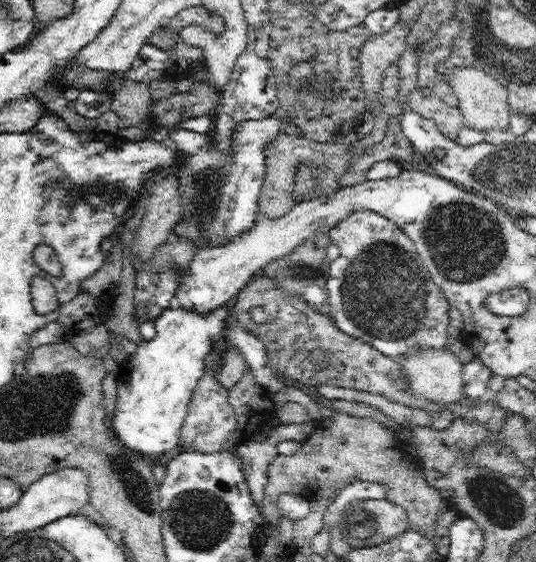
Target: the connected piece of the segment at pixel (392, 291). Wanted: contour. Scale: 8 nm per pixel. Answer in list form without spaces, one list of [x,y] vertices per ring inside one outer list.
[[[360,210],[359,212],[355,211],[350,215],[347,215],[344,218],[344,221],[340,221],[338,225],[334,226],[334,229],[329,231],[329,237],[331,243],[336,244],[341,252],[340,257],[335,261],[332,261],[329,266],[326,285],[326,295],[328,295],[330,306],[332,306],[329,315],[334,319],[338,329],[341,329],[344,333],[356,339],[371,343],[380,353],[394,357],[395,359],[410,357],[410,354],[417,352],[420,348],[430,347],[432,349],[442,349],[450,344],[451,338],[448,335],[448,309],[451,308],[450,303],[443,295],[440,287],[433,283],[431,275],[415,249],[414,243],[402,232],[402,230],[400,230],[400,227],[396,226],[393,222],[390,222],[387,217],[379,215],[376,212]]]

